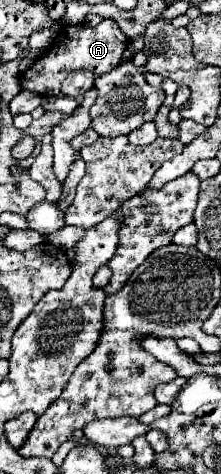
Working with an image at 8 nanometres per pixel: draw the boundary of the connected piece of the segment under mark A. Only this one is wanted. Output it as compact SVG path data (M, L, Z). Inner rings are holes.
M104 19L96 27L88 27L88 25L64 25L62 31L60 31L60 35L56 37L54 45L46 51L46 55L38 57L36 63L26 73L20 75L20 85L22 85L22 89L34 91L38 95L58 97L62 81L72 71L84 69L84 71L92 71L94 75L104 75L104 73L108 73L110 69L114 69L120 63L122 53L126 51L126 45L128 45L126 35L110 19Z

